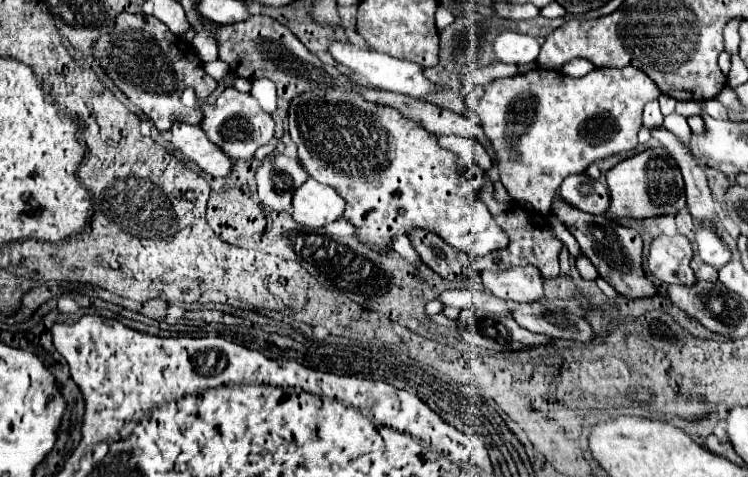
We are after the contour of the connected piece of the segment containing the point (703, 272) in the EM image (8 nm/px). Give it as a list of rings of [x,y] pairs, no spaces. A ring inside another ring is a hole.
[[[695,255],[693,261],[691,261],[691,269],[695,271],[695,277],[697,277],[697,279],[711,281],[711,283],[719,283],[719,279],[717,279],[717,269],[713,269],[711,265],[705,265],[697,255]]]

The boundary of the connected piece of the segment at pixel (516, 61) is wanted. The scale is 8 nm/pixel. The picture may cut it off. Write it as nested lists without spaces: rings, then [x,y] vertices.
[[[515,31],[501,33],[495,41],[497,59],[511,65],[525,65],[525,63],[537,61],[539,49],[541,49],[539,39],[523,33],[515,33]]]

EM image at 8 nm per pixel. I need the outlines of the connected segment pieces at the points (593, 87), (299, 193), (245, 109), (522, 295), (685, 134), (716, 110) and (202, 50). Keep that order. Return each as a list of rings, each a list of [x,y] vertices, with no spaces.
[[[601,67],[585,77],[569,77],[553,69],[531,69],[527,75],[509,79],[495,79],[485,87],[485,95],[475,107],[483,131],[491,143],[493,159],[499,165],[501,183],[517,201],[527,201],[535,211],[549,215],[553,197],[567,175],[583,173],[591,163],[611,157],[615,153],[631,151],[637,147],[637,133],[643,127],[641,113],[647,101],[661,95],[657,85],[637,67]]]
[[[307,179],[301,187],[295,189],[291,205],[291,217],[299,225],[317,229],[343,217],[345,201],[335,193],[333,187],[323,185],[315,179]]]
[[[229,87],[221,93],[221,97],[217,99],[217,105],[211,107],[205,101],[200,105],[205,117],[201,127],[205,129],[205,133],[209,135],[209,139],[217,145],[221,145],[221,149],[225,149],[225,153],[229,153],[229,157],[233,157],[235,161],[249,161],[253,159],[253,153],[257,147],[269,143],[273,139],[273,129],[275,123],[271,119],[269,113],[265,113],[261,109],[261,105],[257,103],[255,97],[247,95],[247,93],[239,93],[237,89]]]
[[[517,267],[509,271],[483,271],[483,285],[499,299],[531,303],[543,297],[543,277],[537,267]]]
[[[671,113],[671,115],[665,117],[665,123],[663,123],[663,125],[669,127],[671,131],[675,131],[677,137],[681,137],[681,141],[689,141],[689,133],[691,133],[691,129],[689,129],[687,119],[685,119],[683,115],[679,115],[679,113]]]
[[[717,99],[705,101],[705,111],[707,111],[707,115],[713,117],[713,119],[727,119],[727,111],[725,111],[725,107],[723,107]]]
[[[203,29],[203,31],[195,31],[191,45],[195,47],[195,51],[199,53],[199,59],[203,63],[215,61],[217,53],[219,53],[219,45],[215,39],[215,31],[213,29]]]

